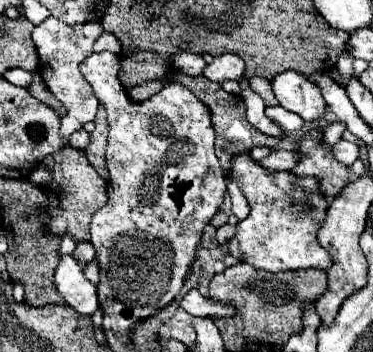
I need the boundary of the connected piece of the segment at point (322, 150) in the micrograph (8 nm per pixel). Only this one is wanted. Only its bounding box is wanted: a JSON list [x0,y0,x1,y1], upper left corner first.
[291,129,349,197]

